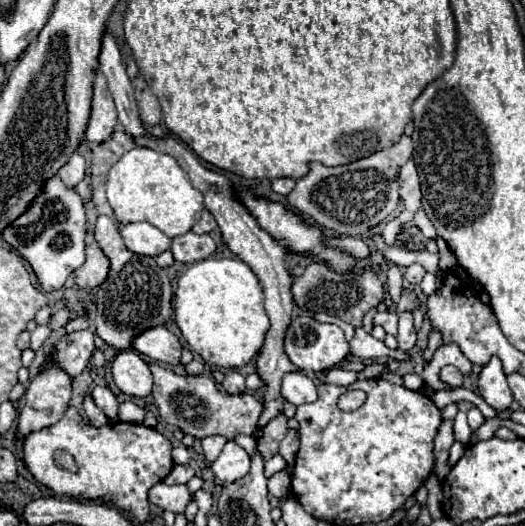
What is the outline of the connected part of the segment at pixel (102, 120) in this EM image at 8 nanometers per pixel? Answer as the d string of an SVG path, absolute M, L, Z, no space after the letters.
M97 69L95 71L95 87L93 87L93 109L91 109L91 121L85 133L85 139L91 143L103 143L111 139L111 133L117 125L117 111L113 97L107 89L107 79Z

